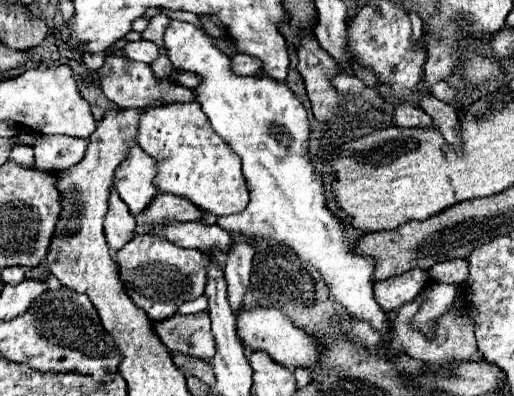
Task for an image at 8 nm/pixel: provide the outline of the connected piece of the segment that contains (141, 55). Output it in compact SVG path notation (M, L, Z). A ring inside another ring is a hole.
M140 39L134 43L126 43L122 47L124 57L128 57L130 61L144 61L144 63L152 63L158 57L158 47Z

